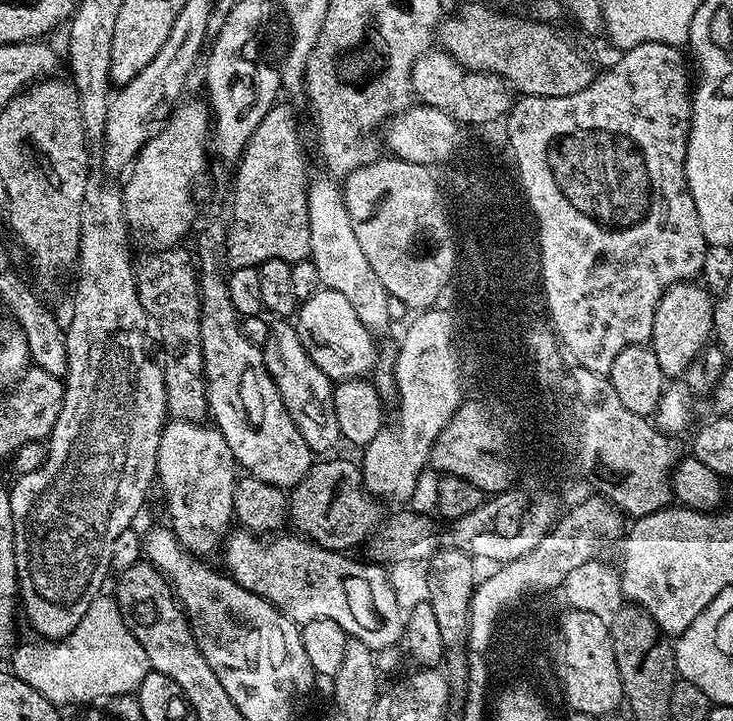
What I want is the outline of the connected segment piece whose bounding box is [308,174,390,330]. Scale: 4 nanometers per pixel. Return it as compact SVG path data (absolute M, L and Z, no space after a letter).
M323 174L308 185L308 233L310 246L308 254L318 269L318 278L323 287L338 290L338 294L346 294L350 298L350 306L358 313L358 318L373 330L384 328L388 324L388 304L390 297L387 290L374 274L370 262L366 262L366 254L362 254L362 246L358 246L358 238L352 229L350 214L344 205L344 194L339 183L336 184L331 175Z

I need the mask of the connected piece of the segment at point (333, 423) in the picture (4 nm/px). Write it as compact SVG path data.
M284 318L277 319L275 323L268 337L262 340L266 370L270 378L274 378L274 386L278 386L278 394L282 394L282 402L290 418L294 418L298 434L306 438L306 446L310 446L316 454L331 453L328 451L342 440L338 417L334 414L334 381L318 370L314 358L306 354L306 346L302 346L302 338L298 338L295 323Z

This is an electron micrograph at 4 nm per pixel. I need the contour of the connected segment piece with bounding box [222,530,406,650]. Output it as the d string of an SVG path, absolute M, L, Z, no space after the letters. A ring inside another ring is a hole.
M233 531L222 545L225 564L223 567L227 575L246 590L273 604L298 626L321 616L338 622L338 626L342 626L348 637L360 639L373 650L388 650L396 646L392 644L401 643L406 612L400 608L389 573L381 565L365 562L363 559L351 560L351 555L326 550L299 534L284 535L276 534L271 538L261 538L255 532Z

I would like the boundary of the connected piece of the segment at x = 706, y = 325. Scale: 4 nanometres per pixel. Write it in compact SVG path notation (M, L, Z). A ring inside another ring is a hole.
M685 282L674 284L667 288L658 302L658 310L654 310L654 330L650 347L654 358L658 358L658 366L662 366L665 377L680 378L705 347L713 339L712 319L714 318L714 296L704 288L699 288L699 283Z

